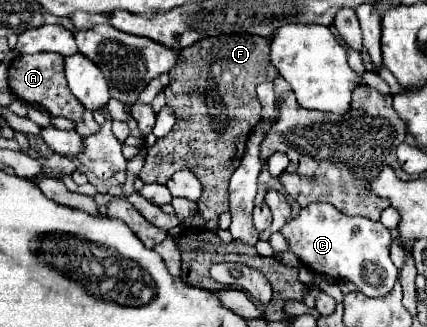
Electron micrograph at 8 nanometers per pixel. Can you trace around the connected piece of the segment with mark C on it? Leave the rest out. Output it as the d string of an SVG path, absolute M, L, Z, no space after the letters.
M315 202L301 208L299 216L283 226L281 234L309 270L325 274L333 280L349 280L357 284L365 296L383 296L391 292L397 282L399 270L389 258L389 244L393 242L393 236L381 222L361 216L351 218L331 204Z

